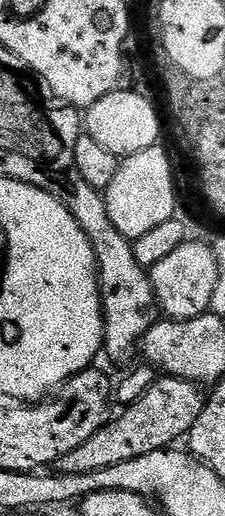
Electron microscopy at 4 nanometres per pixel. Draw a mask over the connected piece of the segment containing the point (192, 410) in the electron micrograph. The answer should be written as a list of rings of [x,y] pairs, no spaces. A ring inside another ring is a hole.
[[[159,375],[154,384],[134,404],[125,405],[122,413],[115,415],[109,424],[106,424],[84,446],[72,450],[72,454],[64,454],[60,461],[61,471],[68,474],[88,474],[91,470],[106,470],[108,466],[120,466],[120,462],[132,462],[132,458],[140,458],[144,454],[152,454],[161,448],[177,445],[178,439],[189,437],[196,418],[200,418],[200,410],[204,403],[204,392],[199,385],[191,380],[181,380],[178,376]]]

